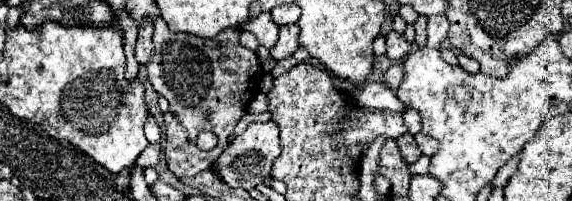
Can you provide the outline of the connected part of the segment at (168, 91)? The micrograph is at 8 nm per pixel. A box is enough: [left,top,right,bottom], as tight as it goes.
[147,18,263,178]

